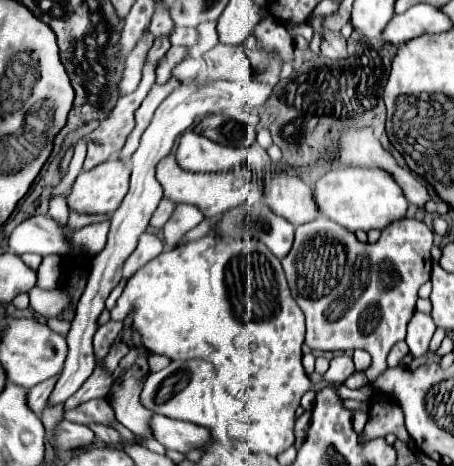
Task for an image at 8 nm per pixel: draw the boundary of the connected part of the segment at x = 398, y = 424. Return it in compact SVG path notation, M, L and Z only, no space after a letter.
M378 392L376 396L372 394L368 422L360 434L360 442L368 442L372 438L380 438L390 432L396 434L398 440L402 440L404 444L410 442L410 436L404 426L404 412L400 404L382 392Z

